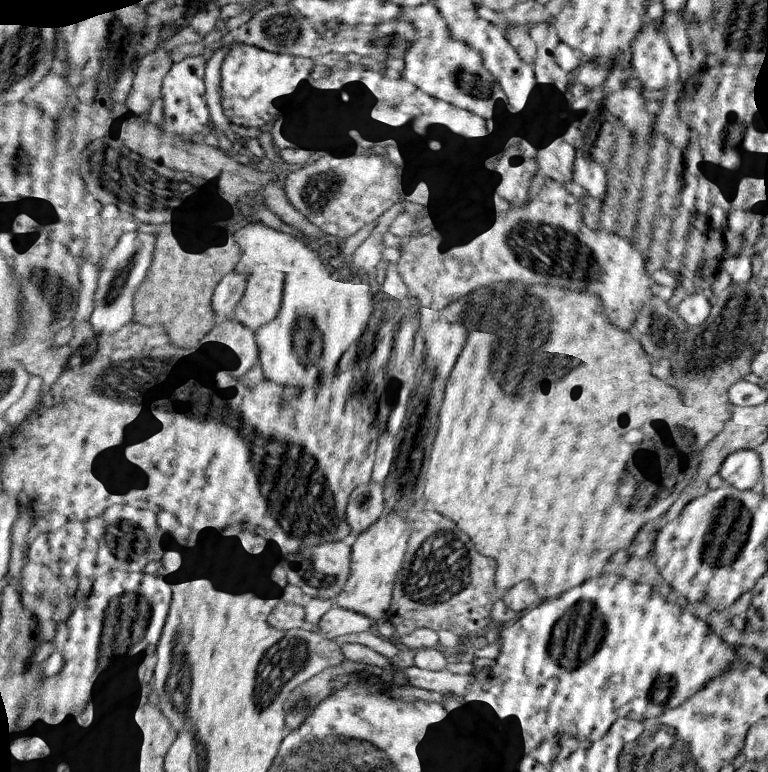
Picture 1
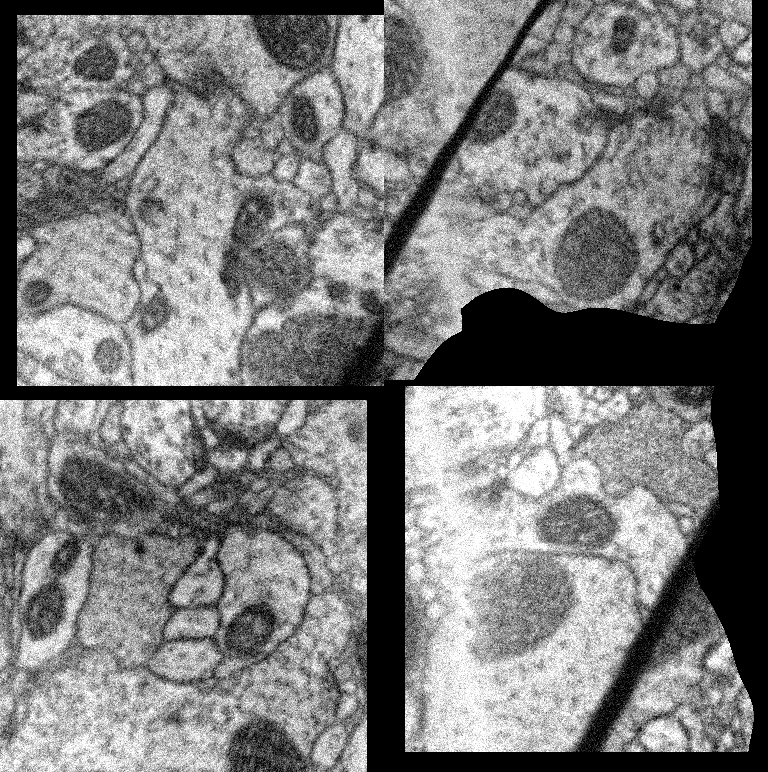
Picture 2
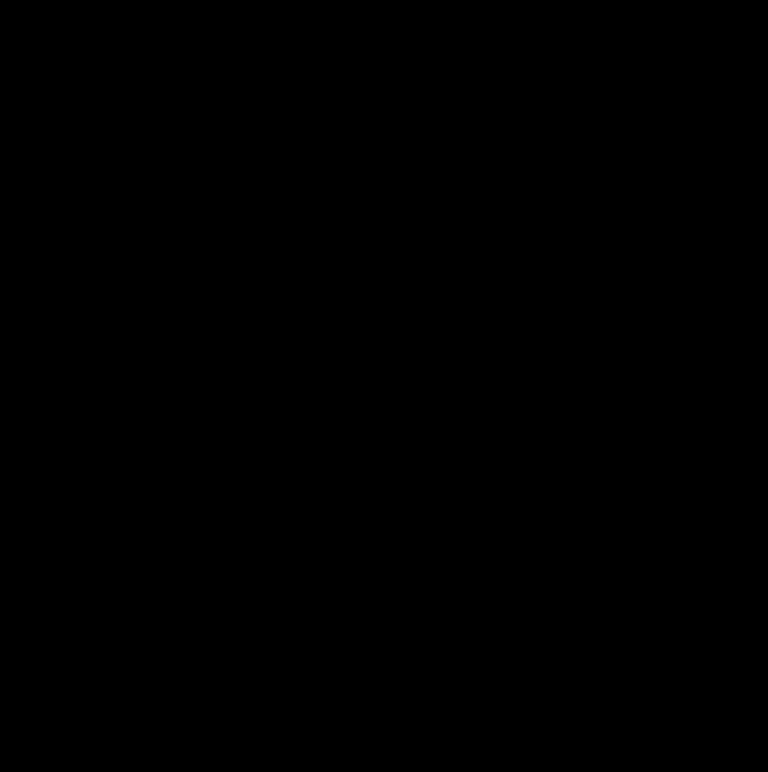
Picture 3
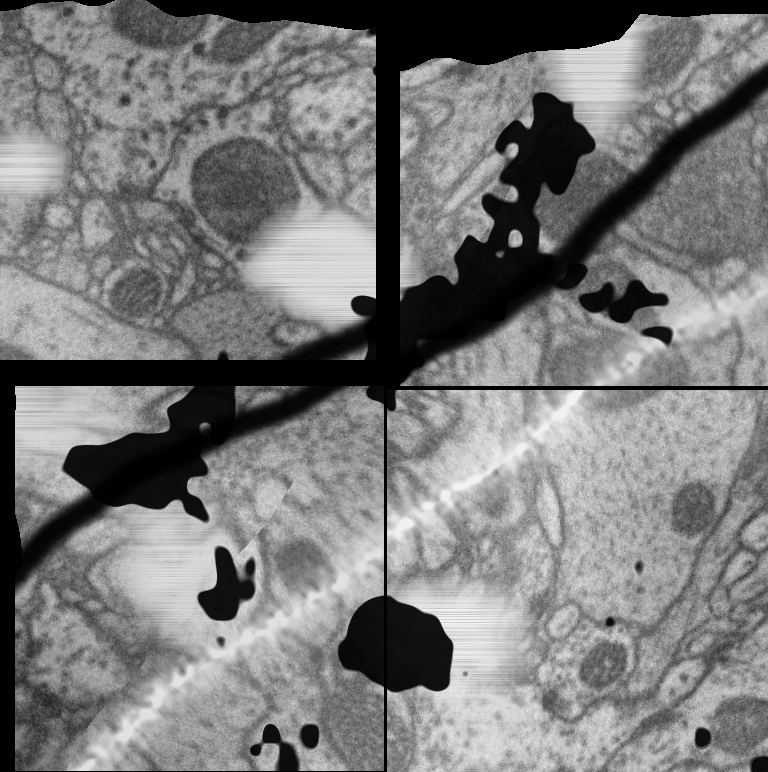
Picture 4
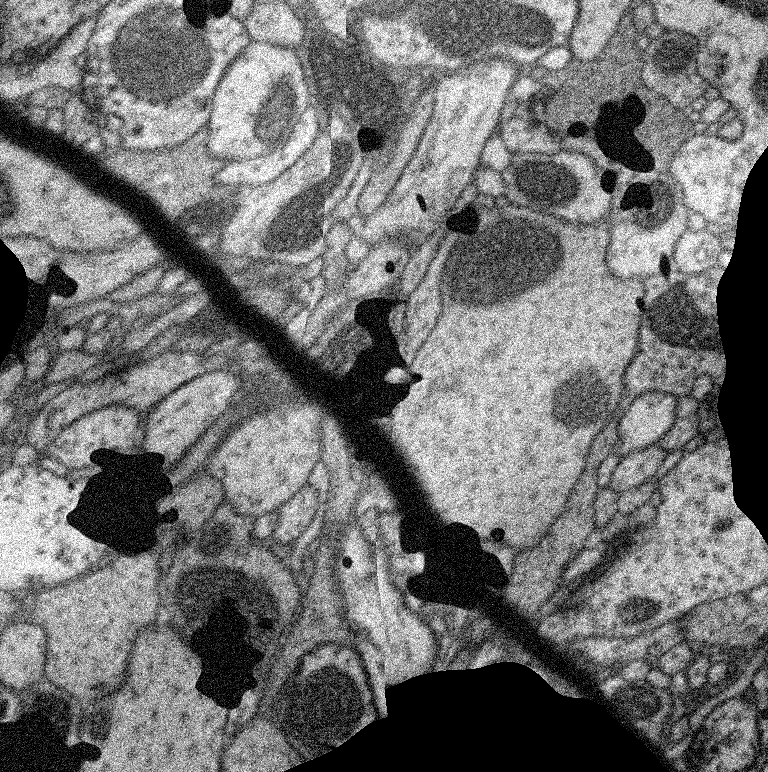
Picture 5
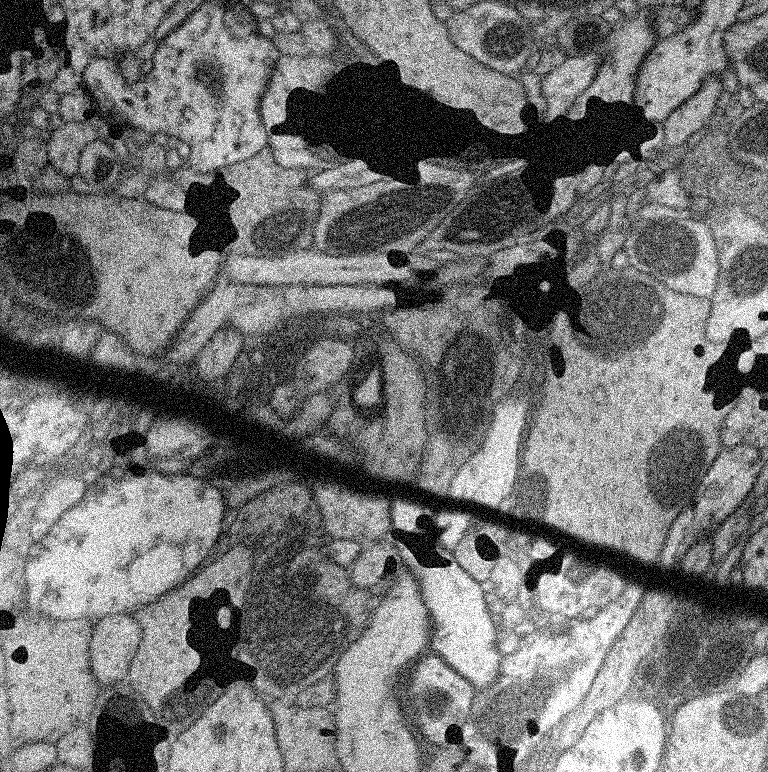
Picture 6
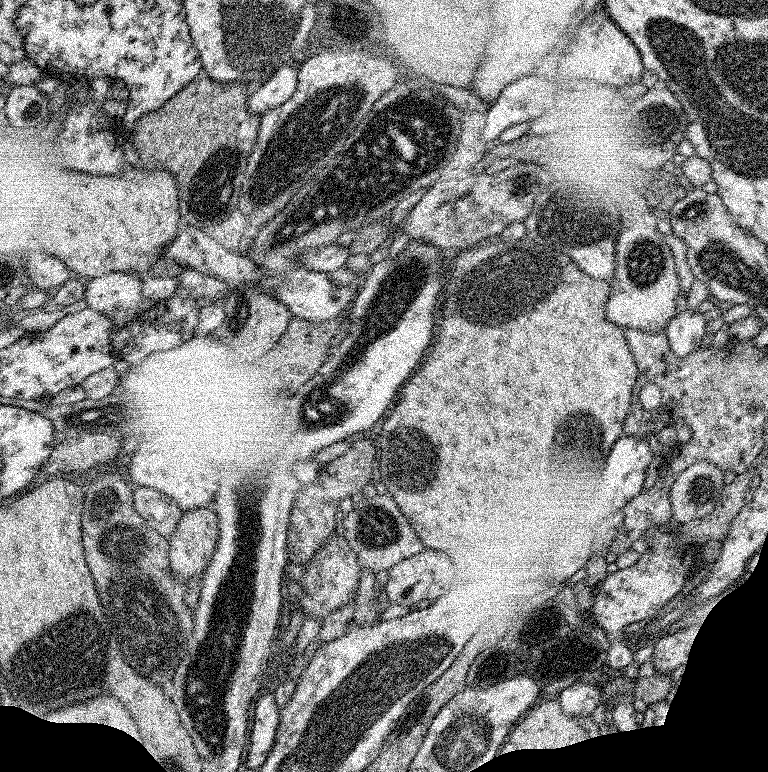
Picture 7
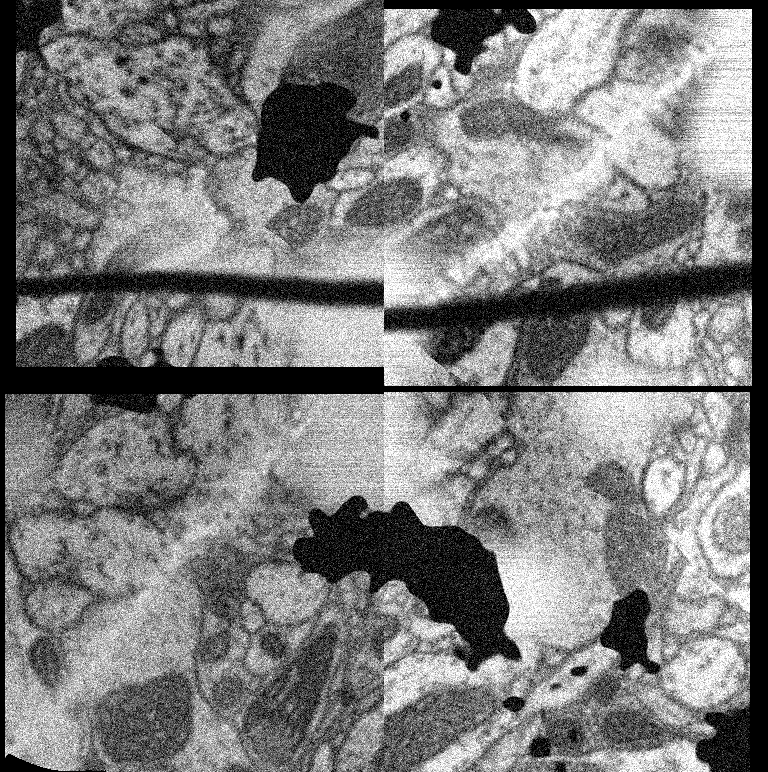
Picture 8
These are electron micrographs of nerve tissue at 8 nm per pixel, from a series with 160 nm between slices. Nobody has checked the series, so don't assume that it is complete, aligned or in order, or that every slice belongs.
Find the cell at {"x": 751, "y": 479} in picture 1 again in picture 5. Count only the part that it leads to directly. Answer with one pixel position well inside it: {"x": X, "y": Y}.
{"x": 646, "y": 422}

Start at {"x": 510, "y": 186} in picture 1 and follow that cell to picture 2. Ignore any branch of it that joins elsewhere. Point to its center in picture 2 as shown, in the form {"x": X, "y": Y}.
{"x": 539, "y": 474}

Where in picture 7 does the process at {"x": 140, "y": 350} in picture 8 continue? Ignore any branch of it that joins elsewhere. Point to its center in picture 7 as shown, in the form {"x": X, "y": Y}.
{"x": 47, "y": 272}

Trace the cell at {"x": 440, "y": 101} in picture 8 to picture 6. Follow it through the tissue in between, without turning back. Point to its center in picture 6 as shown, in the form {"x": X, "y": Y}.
{"x": 571, "y": 80}

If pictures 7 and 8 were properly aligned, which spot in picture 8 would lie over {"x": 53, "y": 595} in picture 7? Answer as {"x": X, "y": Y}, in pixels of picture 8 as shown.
{"x": 151, "y": 661}

